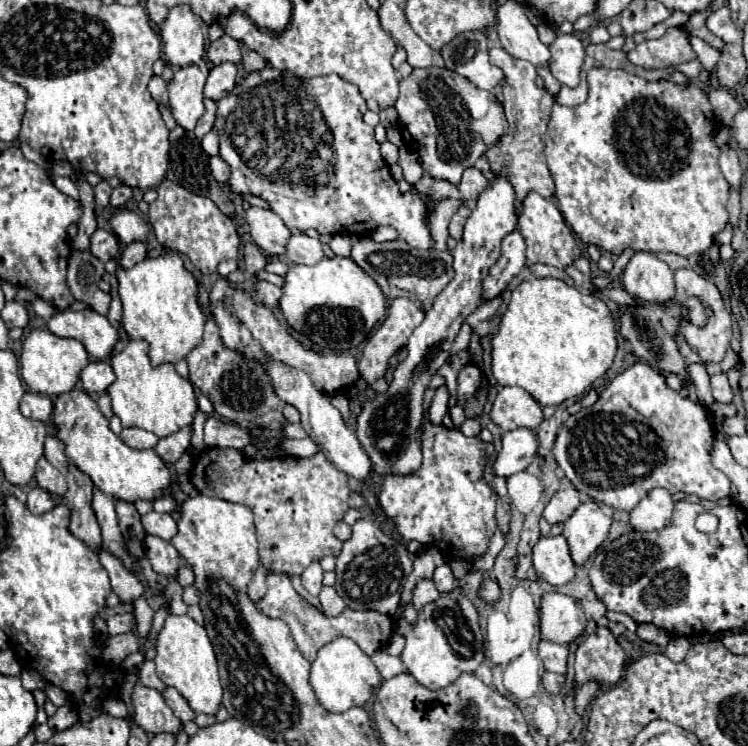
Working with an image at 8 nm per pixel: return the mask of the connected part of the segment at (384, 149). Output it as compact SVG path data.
M388 141L380 145L380 153L382 153L382 159L384 159L388 165L392 165L392 163L398 161L398 147L392 145L392 143L388 143Z

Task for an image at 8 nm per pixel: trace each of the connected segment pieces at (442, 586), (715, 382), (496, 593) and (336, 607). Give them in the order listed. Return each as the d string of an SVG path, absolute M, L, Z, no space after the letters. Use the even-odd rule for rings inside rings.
M440 565L440 567L436 567L432 581L436 583L436 587L438 587L440 593L450 593L450 591L458 585L458 581L454 579L454 575L452 575L452 571L450 571L448 565Z
M724 373L710 377L710 385L712 385L712 395L718 403L732 403L732 389L730 389L728 377Z
M484 579L479 589L479 595L482 595L482 599L486 599L488 603L494 603L500 599L500 587L496 581Z
M322 587L318 597L320 597L320 603L322 603L322 611L328 617L336 617L336 615L340 615L346 609L344 601L338 597L334 587Z

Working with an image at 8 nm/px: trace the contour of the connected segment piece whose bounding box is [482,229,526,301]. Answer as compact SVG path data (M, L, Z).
M518 229L514 233L510 233L508 237L504 237L504 241L502 241L502 257L490 269L488 277L484 279L482 301L498 297L504 291L504 287L510 283L510 279L522 271L522 267L526 263L524 253L526 253L526 243L524 243Z

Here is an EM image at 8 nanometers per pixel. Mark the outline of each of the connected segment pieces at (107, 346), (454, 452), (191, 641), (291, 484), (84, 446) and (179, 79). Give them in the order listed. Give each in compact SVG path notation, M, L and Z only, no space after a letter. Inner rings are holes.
M86 309L86 311L60 311L54 313L46 329L58 337L70 337L78 339L88 355L94 359L106 359L112 355L112 349L116 345L118 331L108 323L104 315L96 315L96 311Z
M428 421L422 425L422 453L424 461L414 475L388 475L384 479L380 493L382 513L404 541L430 543L442 555L450 553L466 561L482 555L496 531L498 497L482 479L488 455L494 453L492 443Z
M168 615L162 631L154 641L156 649L156 673L164 685L176 687L178 693L188 701L196 713L214 715L222 701L222 685L218 679L218 663L212 649L212 643L206 635L206 629L194 623L188 615Z
M204 449L196 455L194 465L190 469L190 481L192 485L208 497L218 497L230 503L240 503L250 507L254 513L256 523L256 535L260 543L260 563L272 571L272 573L284 573L284 575L302 575L302 571L312 563L320 561L326 555L338 555L342 541L334 535L334 525L342 521L344 513L348 511L348 475L338 471L334 465L326 461L322 453L316 453L312 457L272 457L272 459L248 459L238 449Z
M72 389L62 393L54 403L52 421L56 427L56 437L66 445L68 459L82 473L86 473L102 493L130 503L140 499L154 501L170 485L170 471L154 449L138 451L122 443L120 437L110 431L108 419L100 413L96 401L86 391Z
M198 65L178 69L168 83L170 113L186 131L192 131L204 113L204 83L206 75L198 69Z

